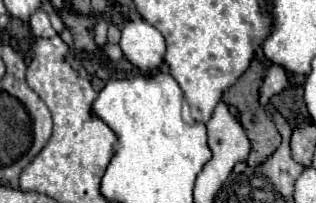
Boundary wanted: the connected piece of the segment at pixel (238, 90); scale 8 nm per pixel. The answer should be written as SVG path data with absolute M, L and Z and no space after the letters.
M254 59L250 69L238 79L238 83L234 87L230 87L226 93L224 93L224 101L228 105L234 105L240 113L240 123L242 127L246 129L246 135L250 139L250 155L248 155L248 165L250 167L256 167L260 165L264 159L268 159L268 155L272 155L272 151L276 151L276 147L280 145L280 133L276 129L276 125L272 123L272 119L268 117L266 109L258 103L258 89L260 89L260 77L262 77L262 65Z

